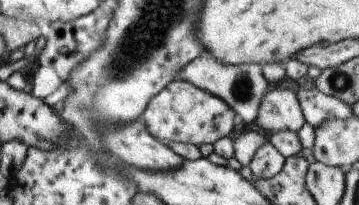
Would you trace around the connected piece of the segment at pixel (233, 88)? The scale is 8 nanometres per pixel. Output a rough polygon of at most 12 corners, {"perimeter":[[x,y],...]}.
{"perimeter":[[201,52],[176,79],[218,97],[255,129],[271,87],[257,63],[225,65]]}

